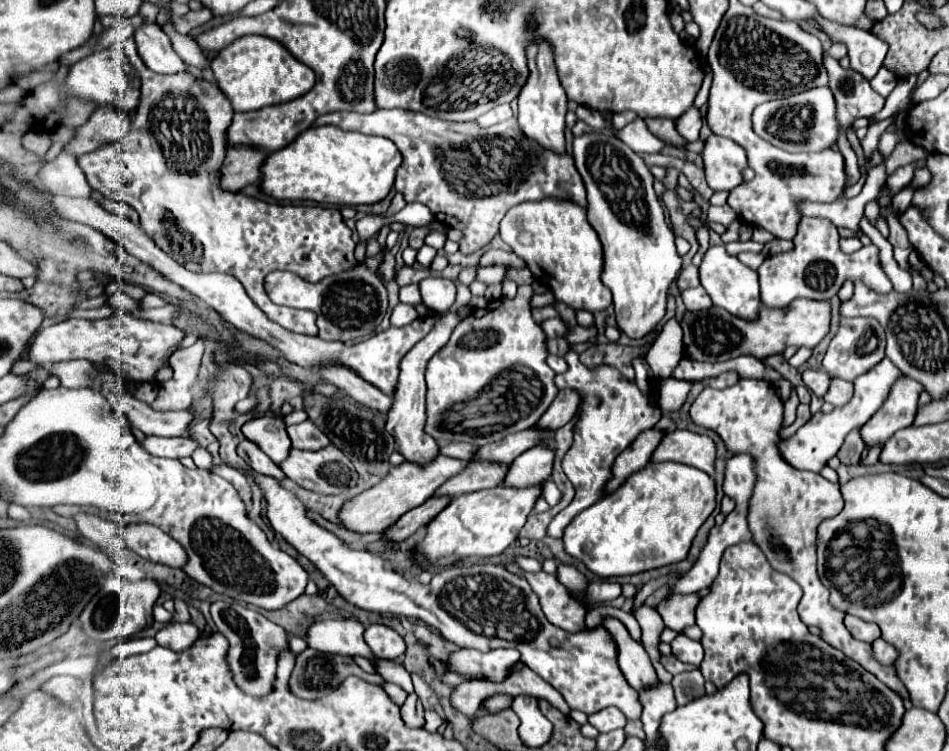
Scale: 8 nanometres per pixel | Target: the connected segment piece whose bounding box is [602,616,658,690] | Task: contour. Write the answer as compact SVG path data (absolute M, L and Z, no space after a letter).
M606 616L602 620L602 626L610 632L614 644L616 644L618 666L620 666L626 682L634 690L642 690L642 686L650 686L650 682L658 682L658 676L652 668L652 662L650 662L644 646L630 638L626 626L612 616Z

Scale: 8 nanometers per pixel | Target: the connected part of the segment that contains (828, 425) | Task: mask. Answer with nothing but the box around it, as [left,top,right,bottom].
[778,358,902,472]

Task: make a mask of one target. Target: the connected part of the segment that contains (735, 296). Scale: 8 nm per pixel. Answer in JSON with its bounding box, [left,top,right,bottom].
[700,246,762,320]

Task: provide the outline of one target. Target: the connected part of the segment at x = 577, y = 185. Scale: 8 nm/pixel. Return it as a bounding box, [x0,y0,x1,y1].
[314,108,586,254]

